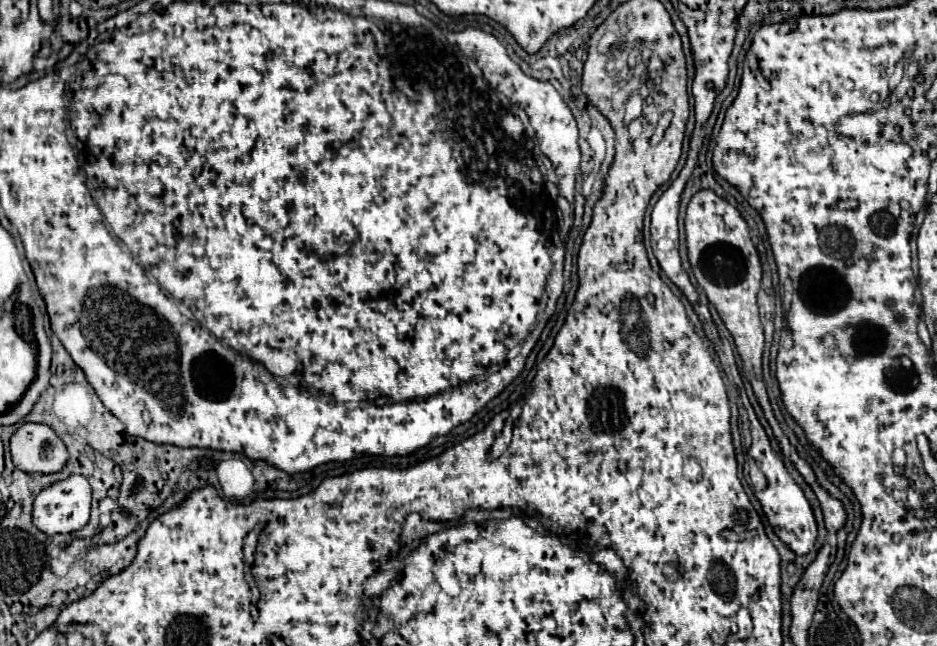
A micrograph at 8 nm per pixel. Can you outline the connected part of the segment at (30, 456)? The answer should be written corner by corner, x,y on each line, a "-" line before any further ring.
23,423
11,437
11,457
25,473
59,473
69,451
49,425

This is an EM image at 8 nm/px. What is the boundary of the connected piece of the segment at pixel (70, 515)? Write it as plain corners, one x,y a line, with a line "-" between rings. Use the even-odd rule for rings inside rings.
71,475
69,479
55,483
43,489
33,505
33,523
47,535
55,533
73,533
87,525
91,513
91,487
89,481
81,475

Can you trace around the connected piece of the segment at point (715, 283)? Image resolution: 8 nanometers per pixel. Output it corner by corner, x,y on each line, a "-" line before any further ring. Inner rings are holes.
703,189
697,191
689,205
687,205
687,215
685,215
685,235
687,235
687,255
689,255
689,263
693,269
693,275
699,283
699,287
705,291
707,299
711,305
715,305
719,317
723,319
725,327
729,329
729,333
735,339
735,347
741,361
743,361
743,375
751,381
751,387
755,391
755,397
759,399
759,405
765,413
765,419
769,421
773,435
777,437
783,455
795,465
795,469
801,473
801,477
805,479
805,483
813,489
813,493
819,499
819,505
823,509
823,519
825,519
825,529
827,531
839,531
845,525
845,509
843,505
833,499
823,487
819,487
813,469
797,455
797,451
793,449
793,445
789,443
789,439
783,435
769,399
767,399
767,391
765,391
765,383
761,381
761,353
763,353
763,327
759,321
759,311
757,311
757,291
761,285
761,261
757,255
755,245
751,243
749,237
749,227
745,223
745,219
741,217
741,213
729,205
725,199
717,197
711,189

